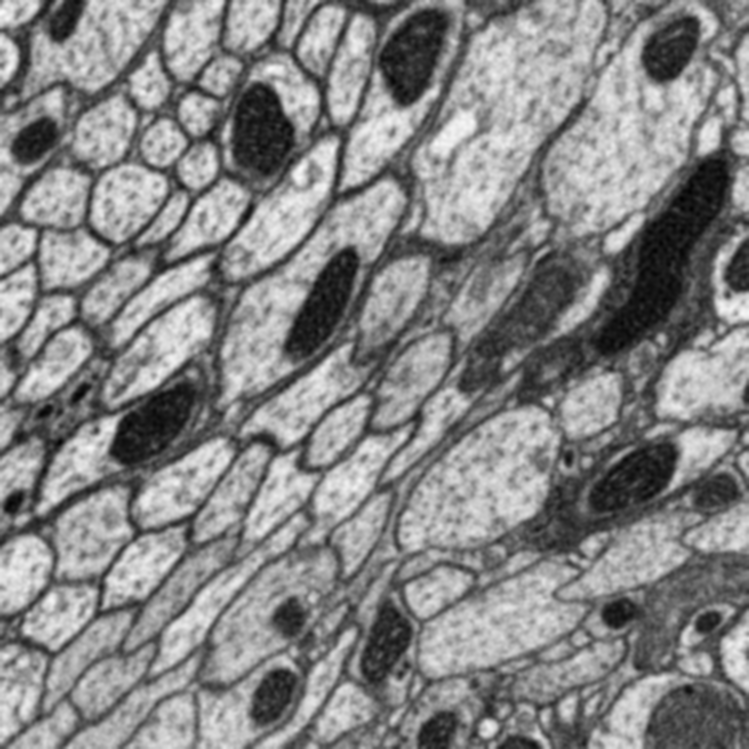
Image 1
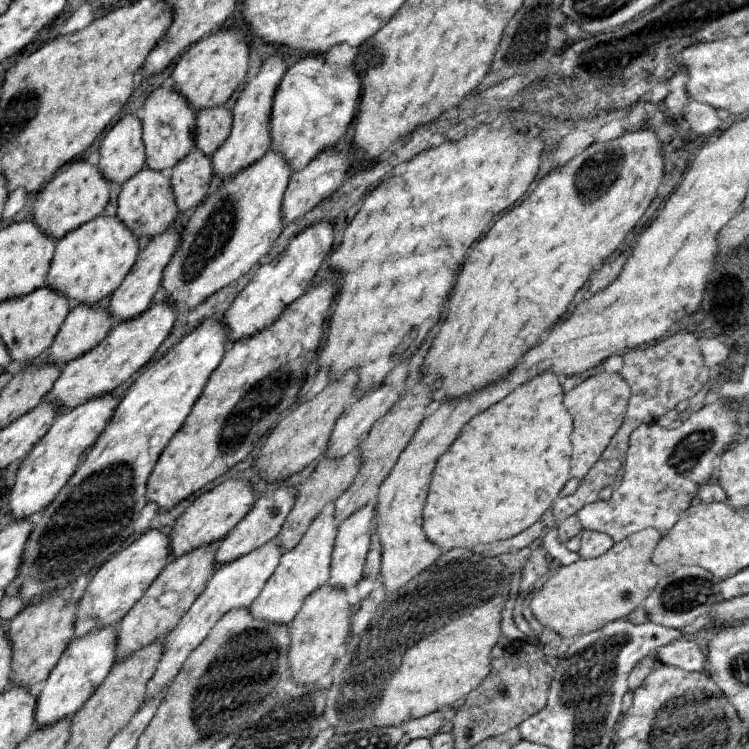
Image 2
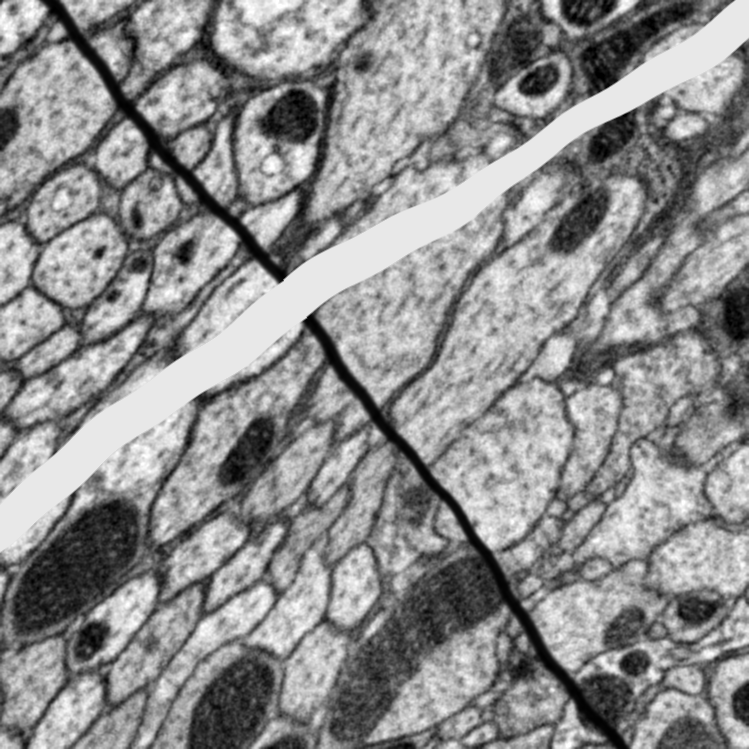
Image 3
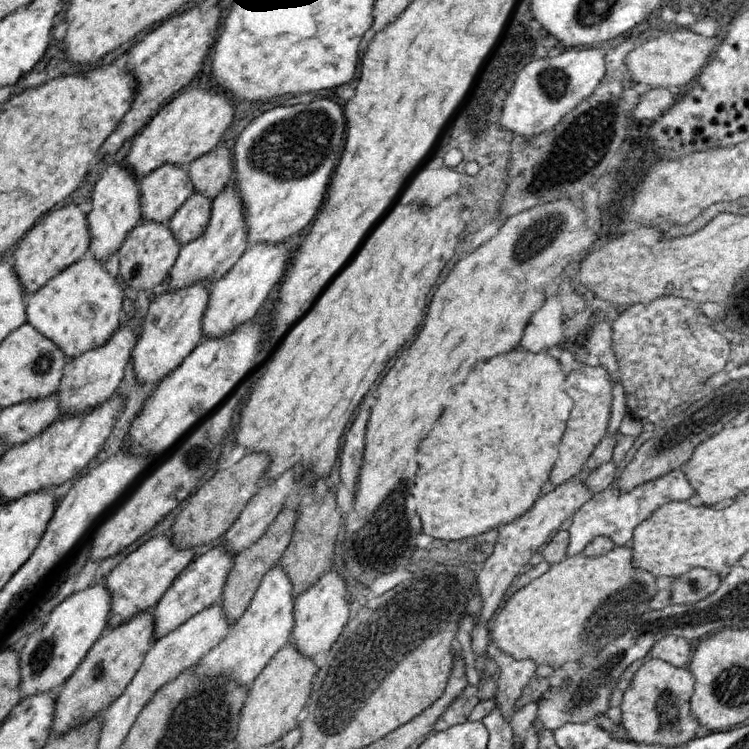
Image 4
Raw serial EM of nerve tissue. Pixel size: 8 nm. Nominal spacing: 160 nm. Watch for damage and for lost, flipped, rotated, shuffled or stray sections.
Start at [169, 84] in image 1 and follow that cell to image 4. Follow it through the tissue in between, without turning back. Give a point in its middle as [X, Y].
[115, 210]

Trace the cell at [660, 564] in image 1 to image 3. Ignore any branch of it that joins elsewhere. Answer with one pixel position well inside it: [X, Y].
[571, 625]

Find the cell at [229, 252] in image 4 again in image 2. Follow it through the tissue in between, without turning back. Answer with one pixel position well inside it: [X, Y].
[248, 141]

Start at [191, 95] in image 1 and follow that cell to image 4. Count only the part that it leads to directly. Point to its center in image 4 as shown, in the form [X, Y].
[189, 222]

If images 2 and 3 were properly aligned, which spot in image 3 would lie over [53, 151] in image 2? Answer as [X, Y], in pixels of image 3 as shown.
[57, 132]

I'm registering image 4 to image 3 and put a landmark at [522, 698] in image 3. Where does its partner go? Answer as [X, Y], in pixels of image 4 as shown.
[499, 693]

